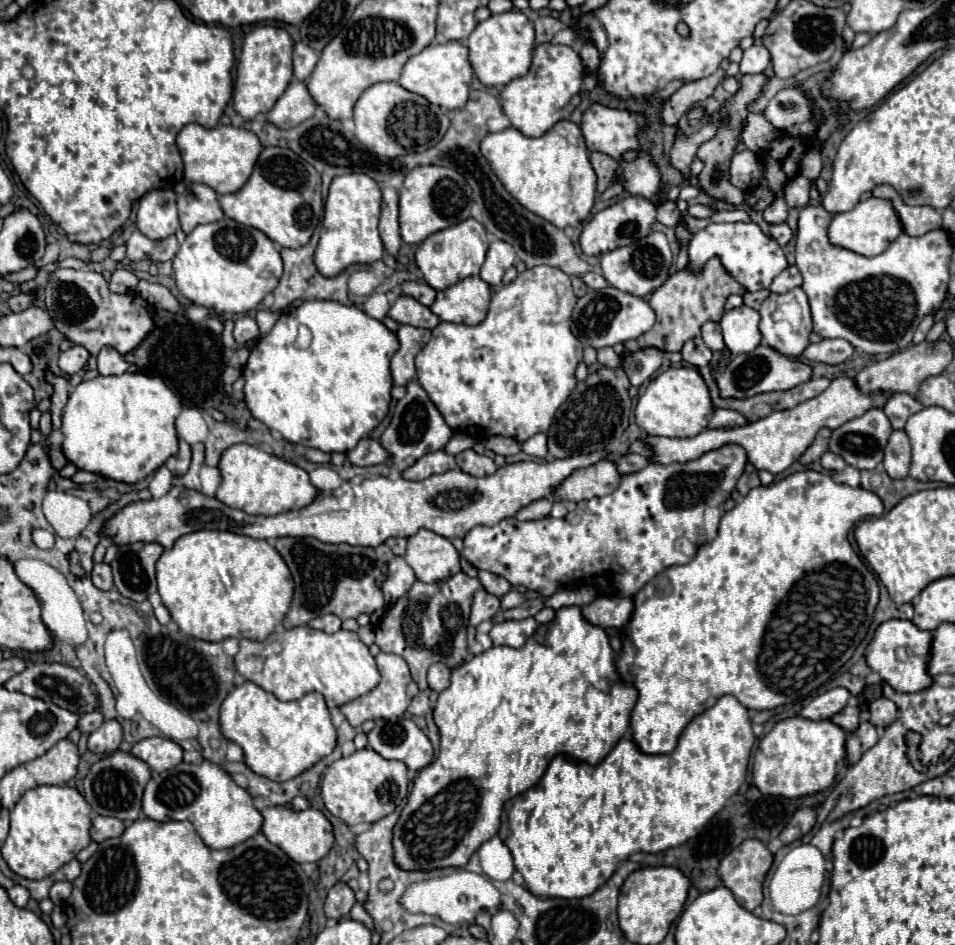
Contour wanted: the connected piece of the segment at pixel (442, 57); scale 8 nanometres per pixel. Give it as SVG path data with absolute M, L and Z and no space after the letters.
M461 41L431 43L421 53L413 55L399 77L399 85L407 91L423 95L431 103L443 109L459 109L469 99L469 83L473 79L473 69L469 63L469 49Z

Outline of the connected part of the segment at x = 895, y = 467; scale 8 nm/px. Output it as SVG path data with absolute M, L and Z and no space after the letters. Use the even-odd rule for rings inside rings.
M893 431L885 447L885 471L891 479L905 479L909 475L911 445L905 431Z

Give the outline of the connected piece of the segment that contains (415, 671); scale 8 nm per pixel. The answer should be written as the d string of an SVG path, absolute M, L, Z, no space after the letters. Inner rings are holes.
M457 573L445 581L437 583L421 583L409 589L381 619L375 627L375 643L383 653L399 655L407 661L413 681L419 691L427 689L427 669L433 663L445 663L449 669L461 665L467 651L467 625L473 593L481 587L479 579L471 579L465 573Z

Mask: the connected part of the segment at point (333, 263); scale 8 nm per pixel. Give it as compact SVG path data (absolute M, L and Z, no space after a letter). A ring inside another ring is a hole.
M341 175L329 185L324 203L323 229L315 251L315 263L325 275L337 275L353 263L373 263L383 257L383 243L377 231L381 213L381 187L369 175Z

